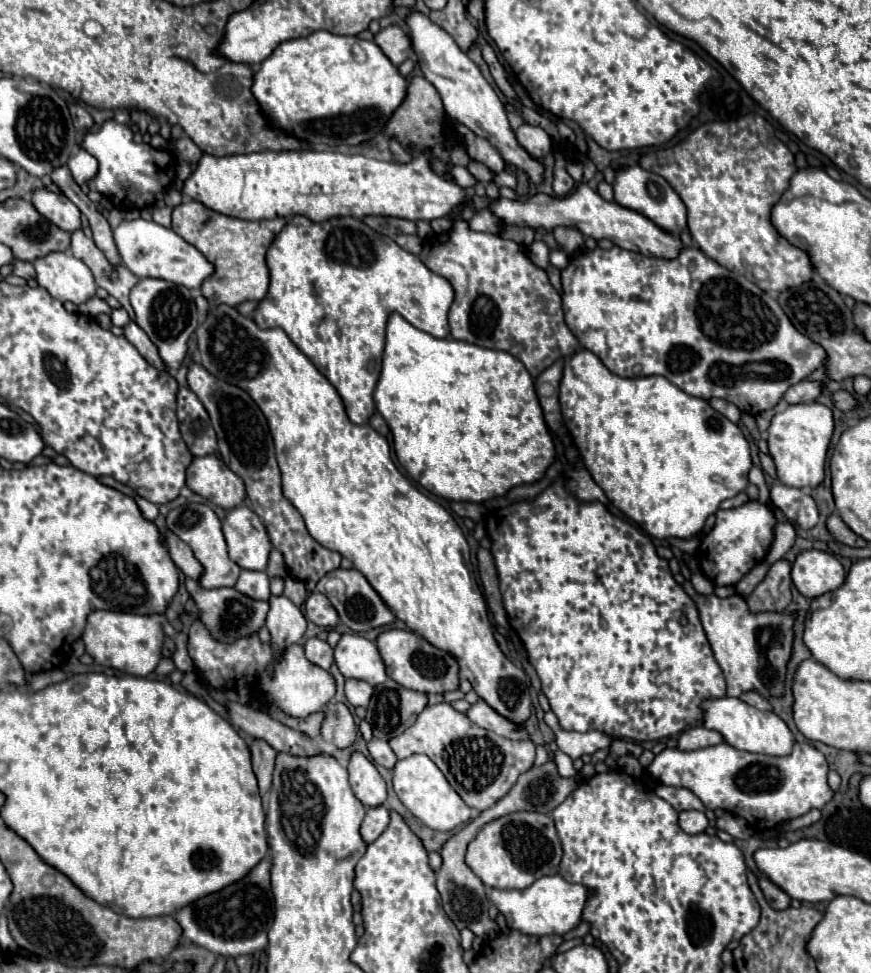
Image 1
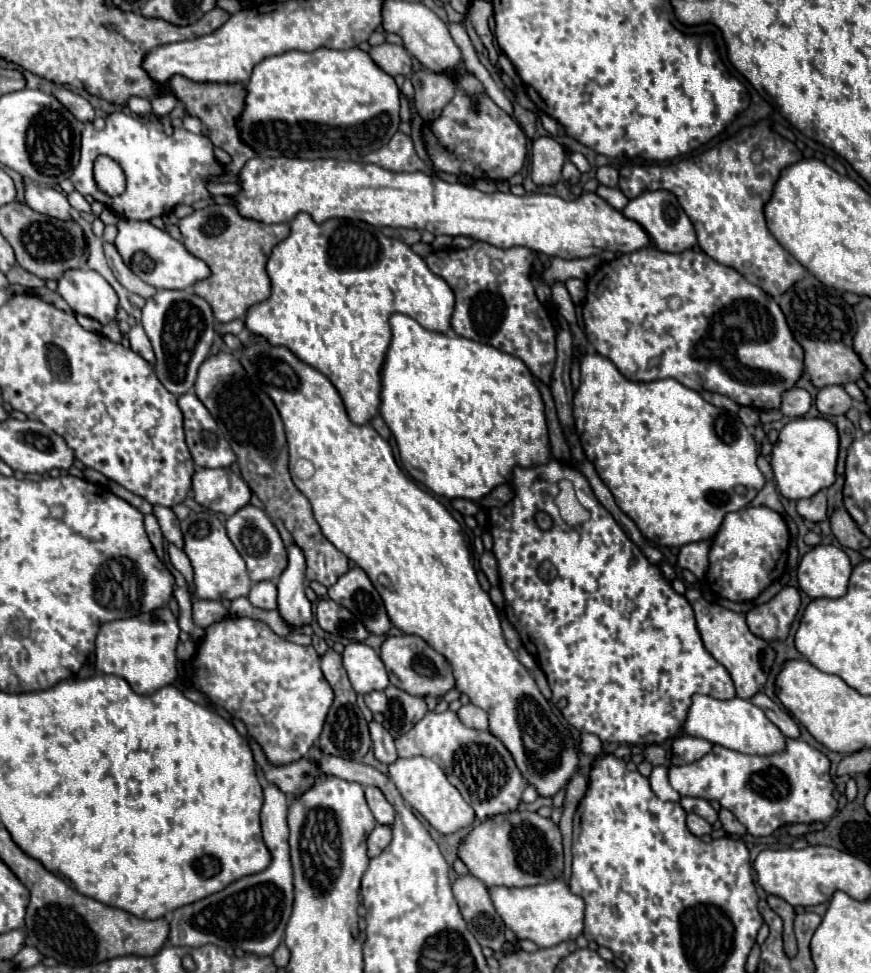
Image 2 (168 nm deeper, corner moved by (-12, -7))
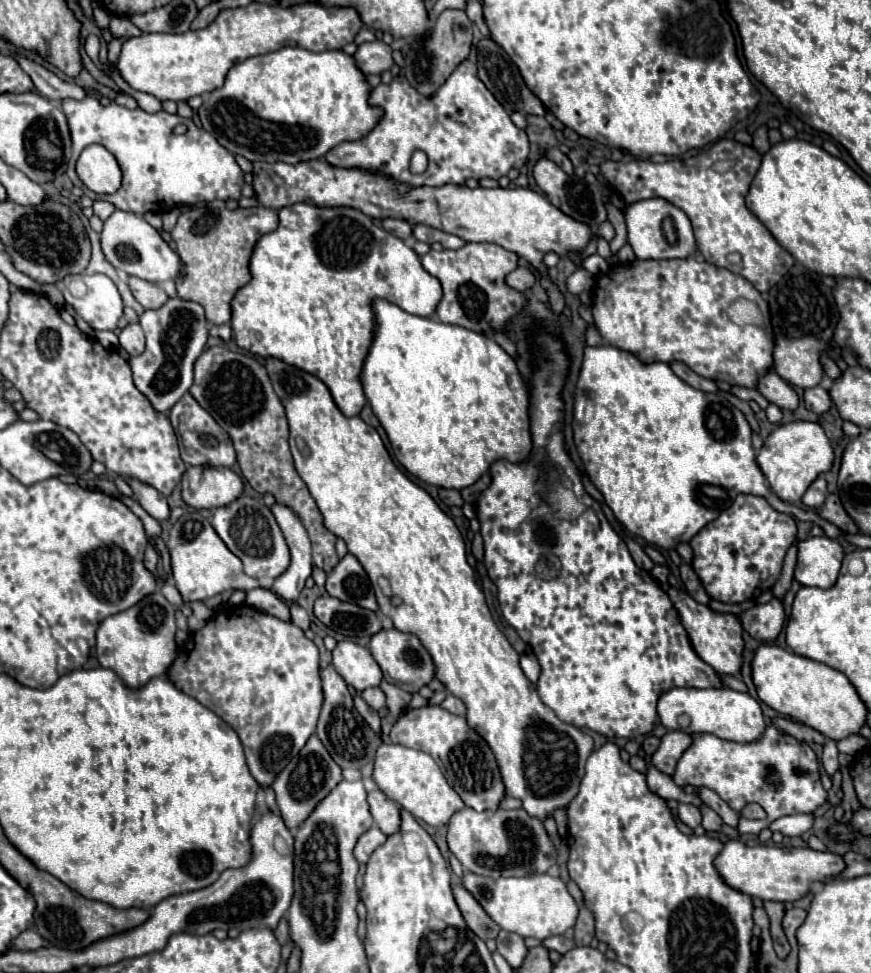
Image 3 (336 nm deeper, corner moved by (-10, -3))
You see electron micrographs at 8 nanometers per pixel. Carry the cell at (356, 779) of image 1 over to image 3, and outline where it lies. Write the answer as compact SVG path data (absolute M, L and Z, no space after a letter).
M371 790L367 794L367 800L371 806L373 820L381 828L381 832L387 836L395 834L399 830L399 822L401 822L397 804L393 800L389 800L381 790Z

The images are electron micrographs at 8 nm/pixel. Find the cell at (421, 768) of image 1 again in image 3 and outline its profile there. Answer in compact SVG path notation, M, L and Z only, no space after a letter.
M381 744L377 750L377 756L375 756L373 780L379 786L379 790L383 790L391 800L401 804L415 818L423 820L429 826L443 826L449 822L453 812L465 808L465 804L461 804L461 798L457 796L457 792L453 792L453 788L449 788L449 784L447 784L445 776L441 774L439 766L435 764L435 760L421 750L405 748L399 744Z

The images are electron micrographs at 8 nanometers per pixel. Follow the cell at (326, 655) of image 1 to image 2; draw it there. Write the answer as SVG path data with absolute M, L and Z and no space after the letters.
M329 650L323 658L321 658L321 670L325 680L329 682L333 694L335 694L335 702L331 704L331 710L327 714L323 732L319 736L319 748L321 752L325 752L327 756L339 756L339 758L347 758L347 760L355 760L355 762L363 762L365 754L371 750L371 738L369 738L369 728L367 728L367 720L363 718L359 706L357 706L357 694L351 688L351 682L347 678L347 672L341 664L341 654Z

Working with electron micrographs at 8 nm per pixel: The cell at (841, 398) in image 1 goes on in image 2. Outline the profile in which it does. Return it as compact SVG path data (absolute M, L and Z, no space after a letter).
M827 386L827 388L821 388L817 392L817 398L815 398L817 410L821 414L829 414L829 416L845 414L851 408L851 404L853 404L853 400L843 390L843 386Z

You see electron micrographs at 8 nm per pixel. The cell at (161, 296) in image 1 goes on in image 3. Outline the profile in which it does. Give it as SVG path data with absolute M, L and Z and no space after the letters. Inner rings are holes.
M169 298L161 308L145 310L143 316L139 318L139 324L145 332L147 348L141 356L129 358L129 366L133 370L133 382L157 410L167 412L193 384L193 364L205 350L209 336L205 312L197 302ZM167 346L171 346L173 350L171 356L165 352Z

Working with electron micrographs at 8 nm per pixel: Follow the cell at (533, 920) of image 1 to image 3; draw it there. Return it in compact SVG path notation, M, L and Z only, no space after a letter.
M465 872L463 886L477 898L477 902L487 910L487 914L507 932L519 936L531 936L545 940L549 936L561 936L575 926L579 906L567 892L565 882L551 874L533 874L525 878L485 878Z

